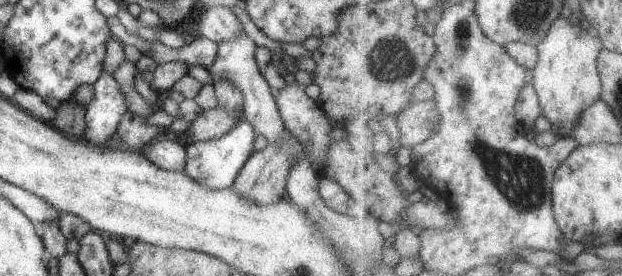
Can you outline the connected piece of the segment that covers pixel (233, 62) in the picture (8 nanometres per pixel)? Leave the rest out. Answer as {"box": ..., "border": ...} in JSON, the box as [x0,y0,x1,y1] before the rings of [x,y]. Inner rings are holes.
{"box":[208,36,290,144],"border":[[[238,36],[231,42],[218,44],[218,55],[216,61],[208,67],[213,81],[226,80],[232,82],[243,93],[243,115],[244,119],[255,129],[257,135],[266,137],[269,144],[278,144],[286,141],[290,136],[284,120],[271,94],[270,84],[262,75],[255,60],[256,44],[250,36]]]}

